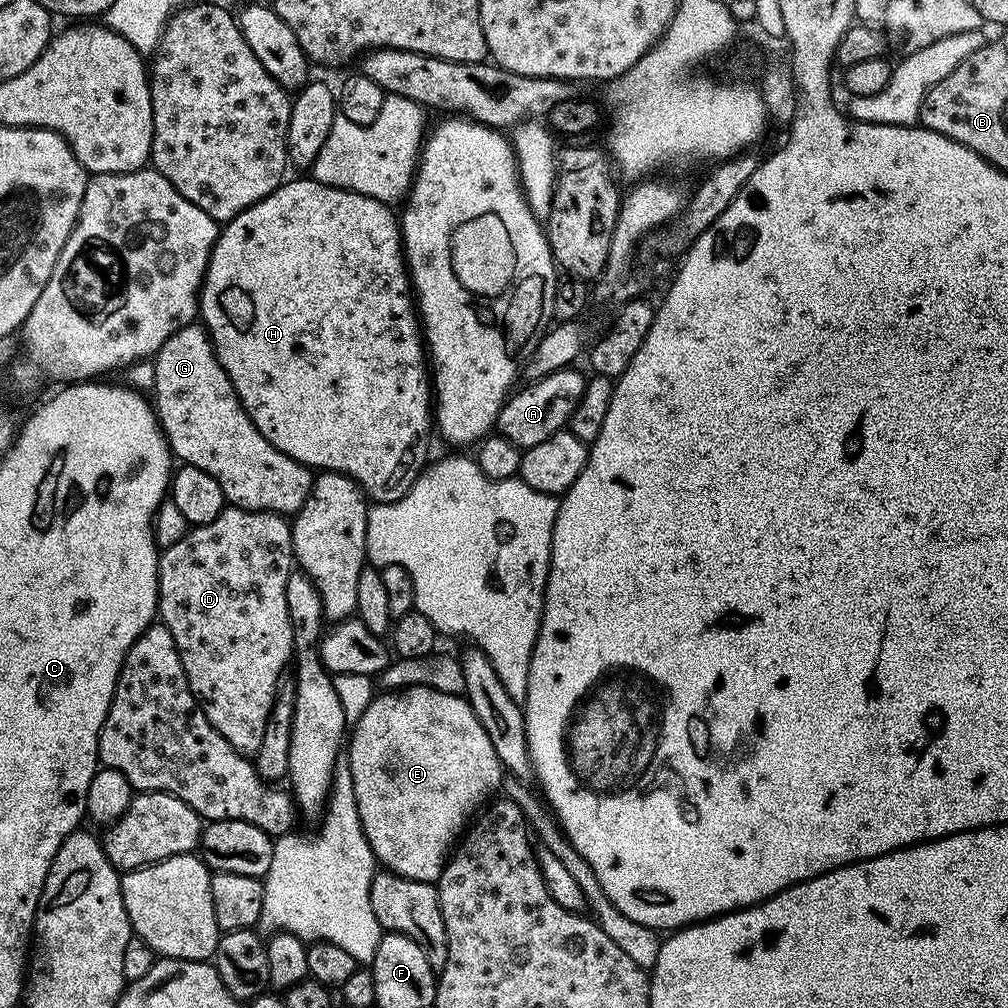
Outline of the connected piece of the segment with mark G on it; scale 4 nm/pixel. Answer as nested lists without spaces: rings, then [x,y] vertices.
[[[196,322],[180,328],[170,334],[166,342],[162,342],[151,363],[154,366],[151,391],[156,392],[156,419],[160,421],[160,429],[168,439],[168,447],[172,449],[173,457],[181,465],[189,464],[198,470],[206,470],[206,474],[210,474],[210,478],[214,478],[214,482],[222,486],[222,494],[231,507],[277,514],[299,512],[312,492],[313,473],[305,464],[282,454],[282,450],[278,450],[261,434],[258,426],[254,426],[234,390],[231,378],[216,357],[208,329]]]

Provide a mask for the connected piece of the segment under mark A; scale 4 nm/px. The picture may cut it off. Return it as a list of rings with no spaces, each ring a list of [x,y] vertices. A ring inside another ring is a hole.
[[[573,367],[562,368],[546,378],[527,383],[524,389],[517,389],[509,398],[505,400],[503,407],[496,419],[495,431],[499,435],[506,437],[510,442],[514,442],[521,450],[530,446],[538,446],[538,442],[546,442],[556,432],[563,432],[568,428],[568,419],[573,414],[582,394],[585,392],[587,379],[583,377]]]

